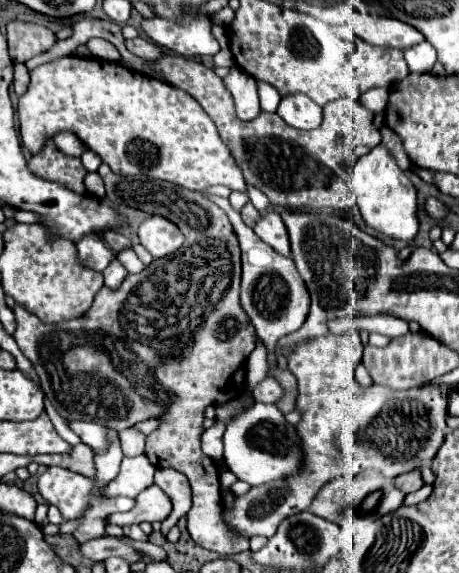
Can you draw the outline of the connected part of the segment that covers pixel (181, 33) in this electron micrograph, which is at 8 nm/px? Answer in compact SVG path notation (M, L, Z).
M160 17L144 19L140 27L156 45L172 49L184 57L192 55L216 55L220 51L218 41L210 33L210 21L206 17L188 17L182 25L164 21Z

